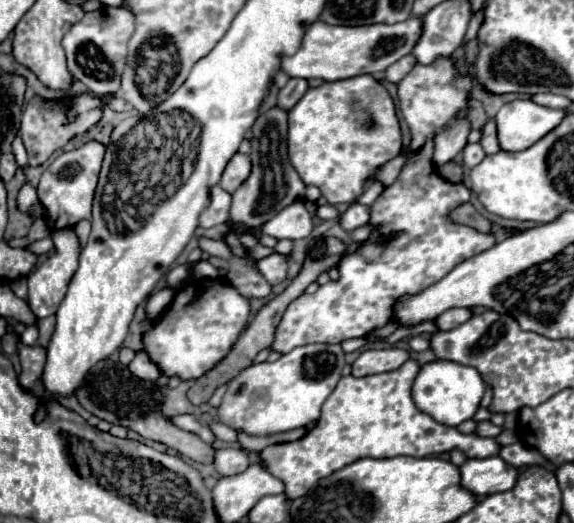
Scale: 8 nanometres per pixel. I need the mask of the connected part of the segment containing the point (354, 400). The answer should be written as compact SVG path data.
M407 360L399 370L373 376L343 376L335 392L323 404L323 412L315 428L295 442L267 446L261 458L279 480L285 484L287 498L299 498L315 486L321 478L331 476L343 466L359 458L393 458L393 456L435 456L451 450L461 450L469 458L489 458L499 454L495 438L481 438L477 434L461 434L457 428L435 422L431 416L417 410L411 398L411 382L419 372L415 360Z

